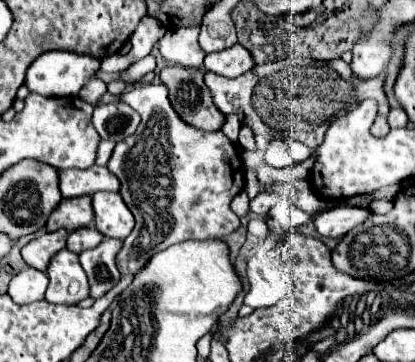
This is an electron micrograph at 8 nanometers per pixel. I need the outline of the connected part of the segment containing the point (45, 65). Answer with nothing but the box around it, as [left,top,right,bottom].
[25,49,101,97]

